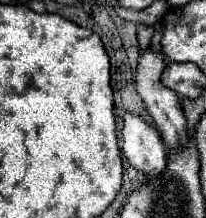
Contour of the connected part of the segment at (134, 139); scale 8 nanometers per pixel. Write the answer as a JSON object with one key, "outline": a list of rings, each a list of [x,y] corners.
{"outline":[[[126,111],[122,127],[122,153],[130,165],[146,175],[164,171],[168,155],[158,131],[140,115]]]}

